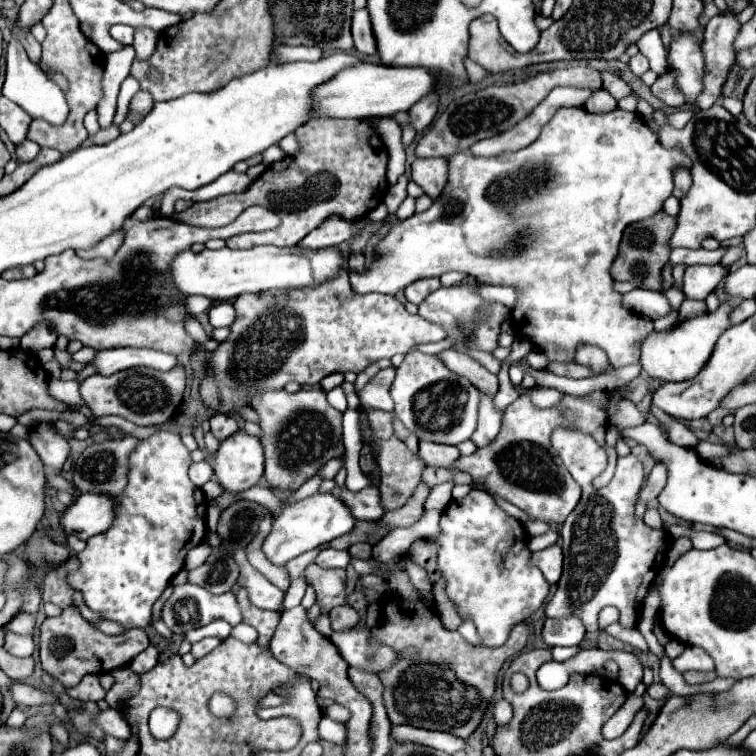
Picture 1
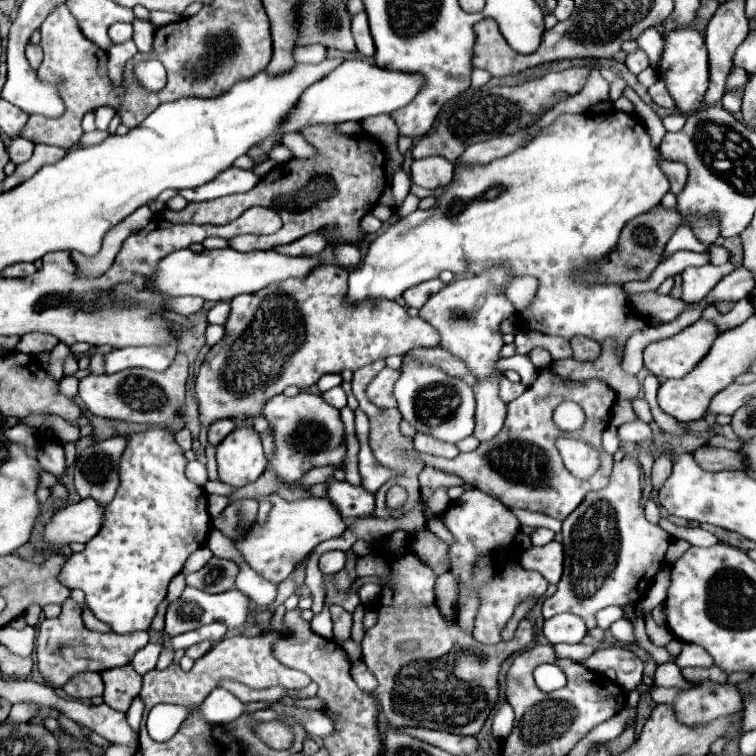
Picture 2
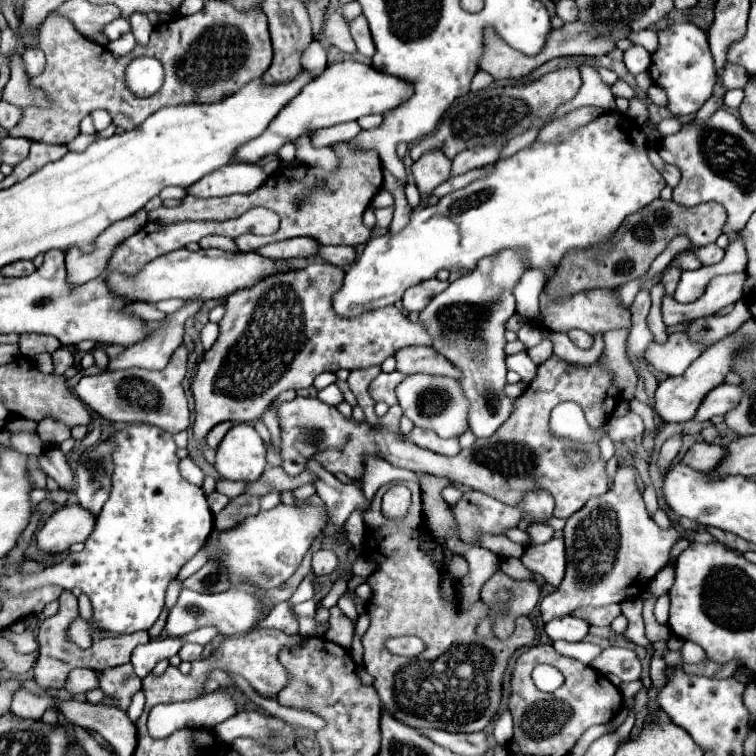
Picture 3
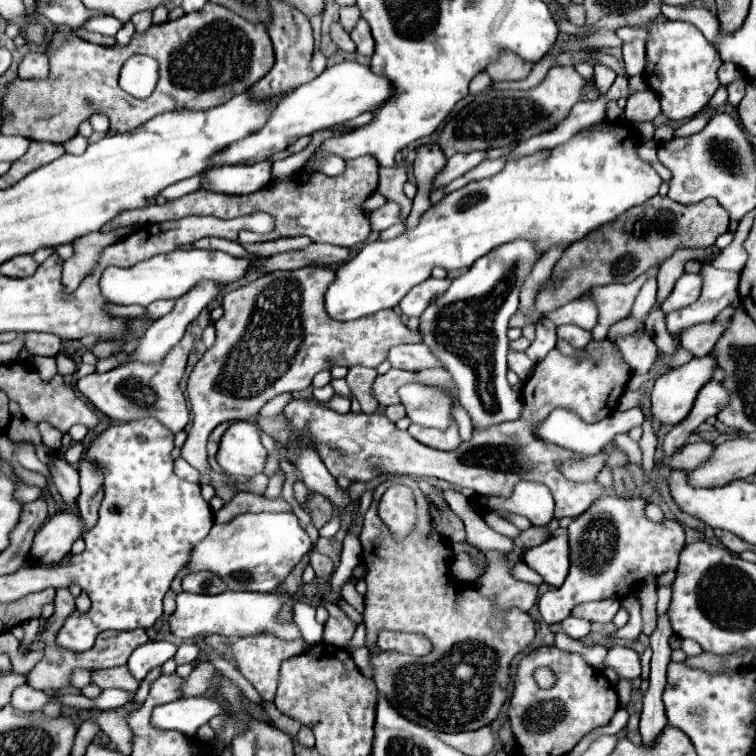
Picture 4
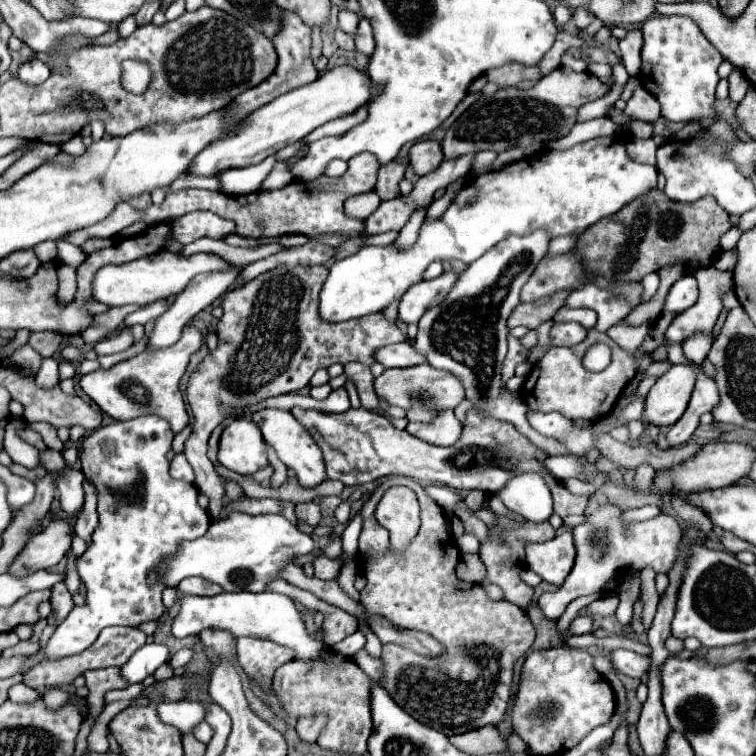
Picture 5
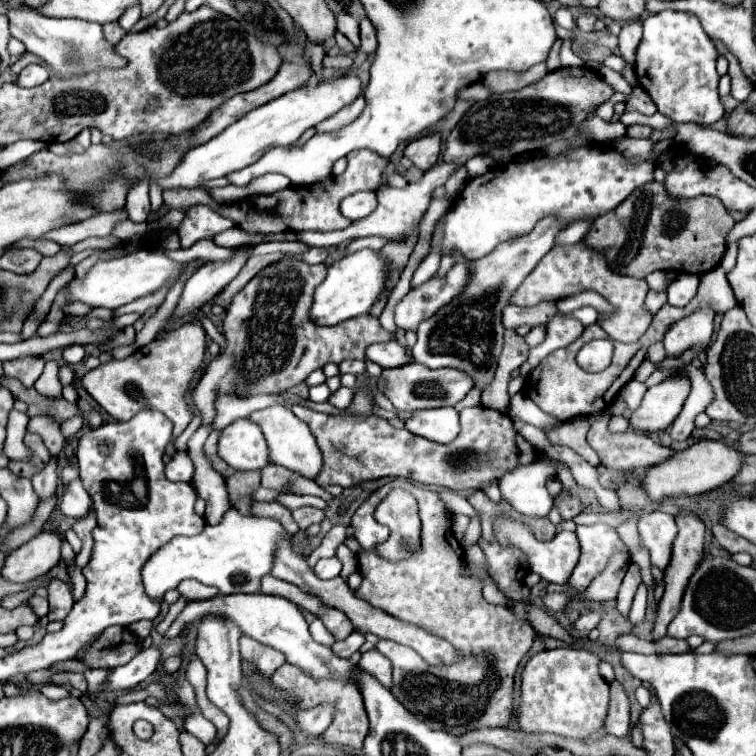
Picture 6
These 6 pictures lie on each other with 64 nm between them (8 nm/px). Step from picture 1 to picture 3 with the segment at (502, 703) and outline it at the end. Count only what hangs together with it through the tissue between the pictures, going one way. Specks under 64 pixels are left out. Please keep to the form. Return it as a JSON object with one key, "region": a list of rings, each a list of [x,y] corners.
{"region":[[[506,710],[498,720],[496,720],[496,726],[494,726],[494,738],[498,744],[506,746],[512,738],[512,716],[510,712]]]}

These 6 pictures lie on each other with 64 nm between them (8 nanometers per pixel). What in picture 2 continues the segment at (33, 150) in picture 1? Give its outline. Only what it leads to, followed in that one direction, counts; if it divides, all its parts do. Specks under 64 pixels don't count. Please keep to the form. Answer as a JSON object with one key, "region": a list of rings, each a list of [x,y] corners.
{"region":[[[18,136],[16,140],[10,140],[10,146],[8,146],[8,158],[10,162],[14,162],[16,166],[26,162],[30,156],[32,156],[32,150],[34,150],[34,142]]]}

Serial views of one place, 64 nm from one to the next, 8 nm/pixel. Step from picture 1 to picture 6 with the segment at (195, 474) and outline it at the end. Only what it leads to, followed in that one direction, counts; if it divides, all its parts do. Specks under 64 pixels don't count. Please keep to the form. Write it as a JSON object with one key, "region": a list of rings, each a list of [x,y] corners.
{"region":[[[178,452],[168,464],[166,464],[166,476],[172,482],[190,482],[194,474],[194,464],[186,452]]]}

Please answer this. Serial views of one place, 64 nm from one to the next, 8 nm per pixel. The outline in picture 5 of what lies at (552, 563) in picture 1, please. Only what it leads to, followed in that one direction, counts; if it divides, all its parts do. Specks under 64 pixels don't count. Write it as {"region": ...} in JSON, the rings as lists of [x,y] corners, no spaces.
{"region":[[[562,532],[550,542],[528,542],[526,544],[526,564],[542,580],[560,586],[568,572],[572,570],[576,558],[576,546],[572,532]]]}

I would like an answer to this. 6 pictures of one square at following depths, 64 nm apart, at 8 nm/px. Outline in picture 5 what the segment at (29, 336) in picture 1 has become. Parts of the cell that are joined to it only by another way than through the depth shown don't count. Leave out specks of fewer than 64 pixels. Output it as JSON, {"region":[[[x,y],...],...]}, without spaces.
{"region":[[[32,332],[28,344],[36,352],[40,352],[44,358],[48,358],[48,356],[52,356],[54,350],[58,350],[60,342],[62,342],[62,336],[56,332]]]}

